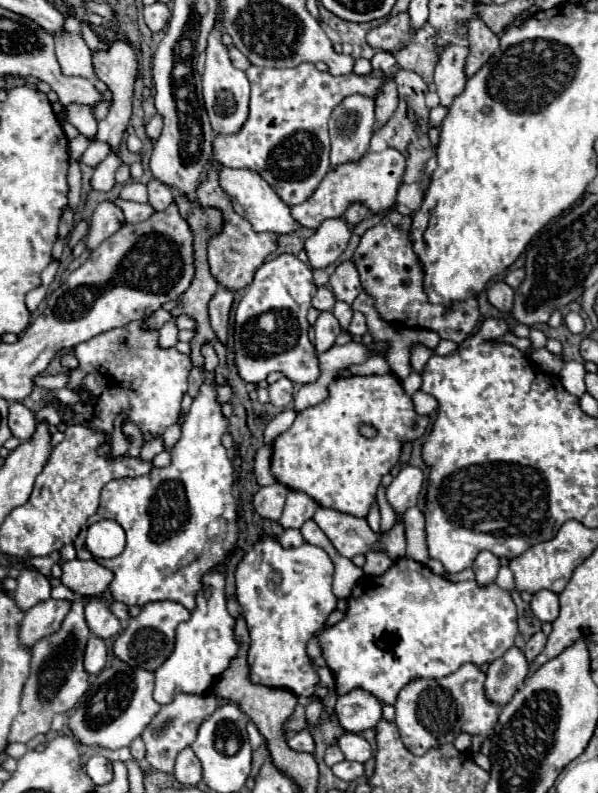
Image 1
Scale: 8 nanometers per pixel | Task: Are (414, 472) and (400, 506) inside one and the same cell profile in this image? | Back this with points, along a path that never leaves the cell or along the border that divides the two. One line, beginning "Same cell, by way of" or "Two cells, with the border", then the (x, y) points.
Same cell, by way of (392, 497)

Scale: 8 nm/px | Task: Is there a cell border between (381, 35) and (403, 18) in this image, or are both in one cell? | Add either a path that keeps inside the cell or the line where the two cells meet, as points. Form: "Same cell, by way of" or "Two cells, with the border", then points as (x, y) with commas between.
Same cell, by way of (396, 33)

